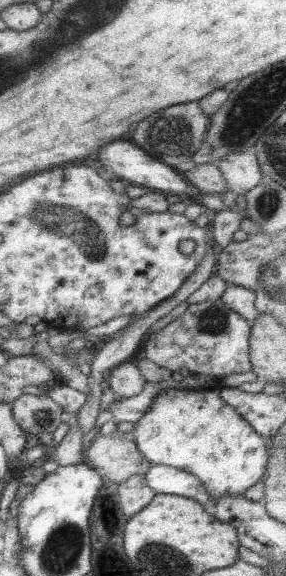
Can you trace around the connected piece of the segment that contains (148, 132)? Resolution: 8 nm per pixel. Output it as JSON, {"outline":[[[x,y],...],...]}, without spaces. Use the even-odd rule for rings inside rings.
{"outline":[[[197,101],[178,103],[162,111],[154,111],[146,119],[142,119],[136,131],[132,133],[132,141],[138,143],[138,147],[142,147],[156,159],[175,167],[178,163],[192,159],[194,153],[205,141],[210,125],[210,114],[204,113]]]}

